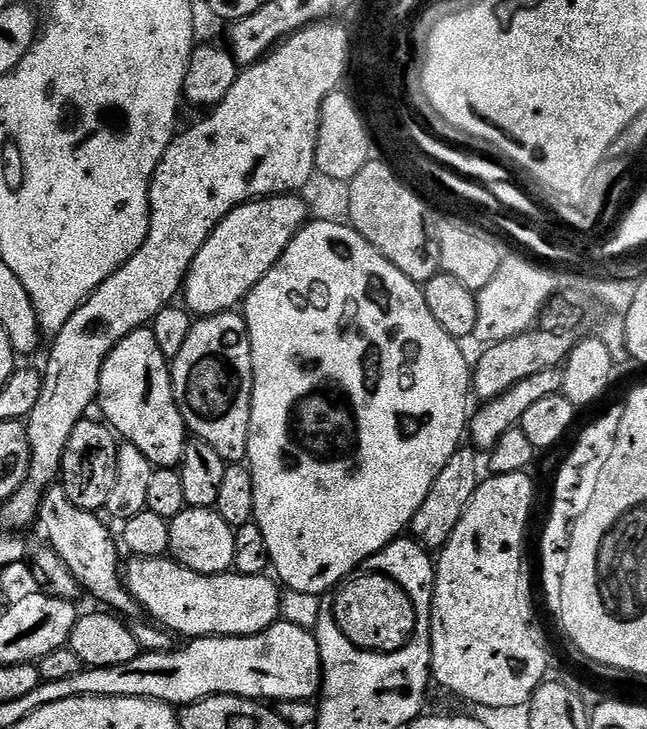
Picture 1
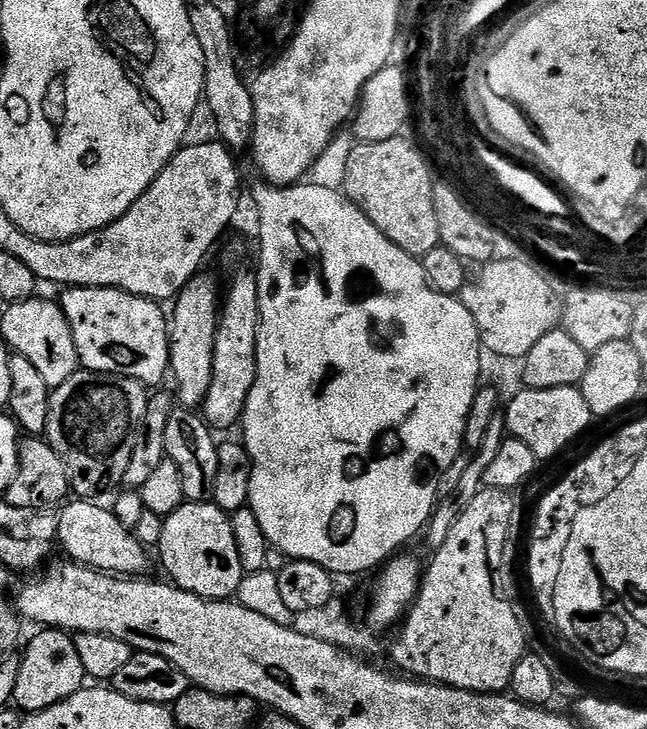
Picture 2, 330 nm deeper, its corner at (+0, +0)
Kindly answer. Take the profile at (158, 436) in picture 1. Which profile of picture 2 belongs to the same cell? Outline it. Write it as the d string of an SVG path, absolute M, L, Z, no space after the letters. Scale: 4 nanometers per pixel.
M70 288L63 293L64 297L59 297L58 303L63 308L66 318L70 322L70 330L74 334L74 346L80 355L80 363L87 371L105 372L108 376L125 376L131 380L137 380L139 384L153 386L159 382L163 376L167 377L170 372L168 362L168 326L169 321L166 319L166 312L163 312L161 305L154 300L147 300L145 296L135 296L129 292L123 292L117 288Z

